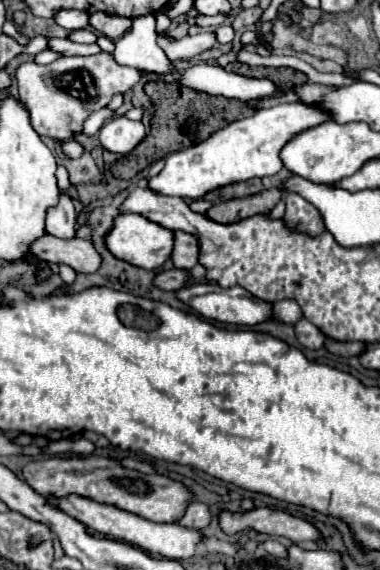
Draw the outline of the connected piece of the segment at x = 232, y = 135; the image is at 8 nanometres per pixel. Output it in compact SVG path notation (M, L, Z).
M299 101L259 109L251 117L233 121L227 127L215 131L215 135L209 135L203 143L169 153L165 157L165 167L161 169L161 173L155 177L147 177L147 189L151 189L157 195L177 195L193 201L193 199L201 199L205 193L217 187L241 183L253 177L275 175L283 167L279 159L281 147L293 135L309 127L315 127L327 119L331 117L323 109L313 105L303 105Z

